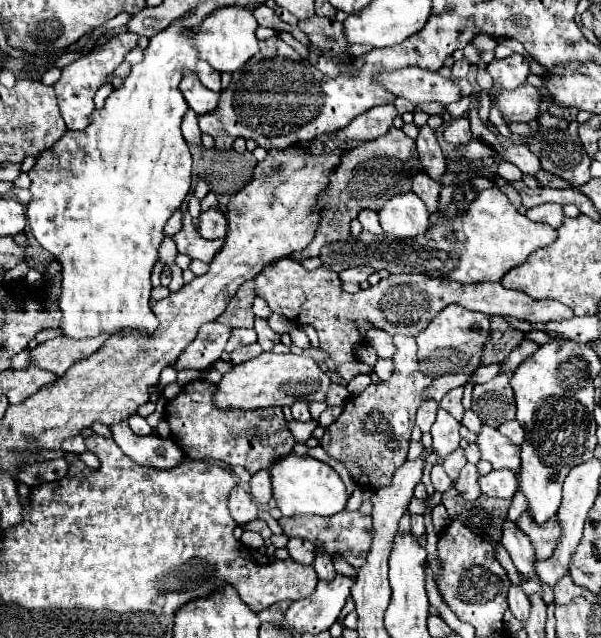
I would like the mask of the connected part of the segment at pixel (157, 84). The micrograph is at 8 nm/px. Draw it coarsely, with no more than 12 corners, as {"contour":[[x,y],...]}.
{"contour":[[157,33],[89,127],[29,171],[63,337],[151,335],[163,225],[191,189]]}

